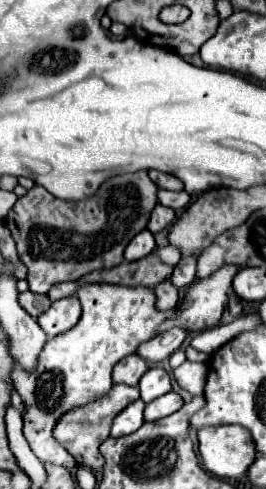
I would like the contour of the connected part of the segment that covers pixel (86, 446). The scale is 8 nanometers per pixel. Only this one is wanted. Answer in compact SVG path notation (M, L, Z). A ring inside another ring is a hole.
M115 384L107 398L99 398L99 402L91 402L91 406L83 406L83 410L71 410L71 414L65 414L59 420L59 426L55 428L55 438L63 442L63 446L73 454L73 458L91 468L91 470L101 470L103 468L103 456L99 454L99 444L109 436L111 420L115 414L119 414L127 404L135 402L139 398L139 388L137 386L127 386L127 384Z

